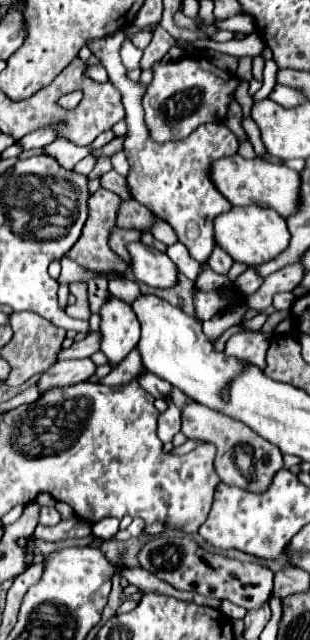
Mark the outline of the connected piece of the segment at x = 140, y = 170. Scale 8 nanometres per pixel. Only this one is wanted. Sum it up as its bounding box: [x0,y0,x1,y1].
[87,31,237,261]

